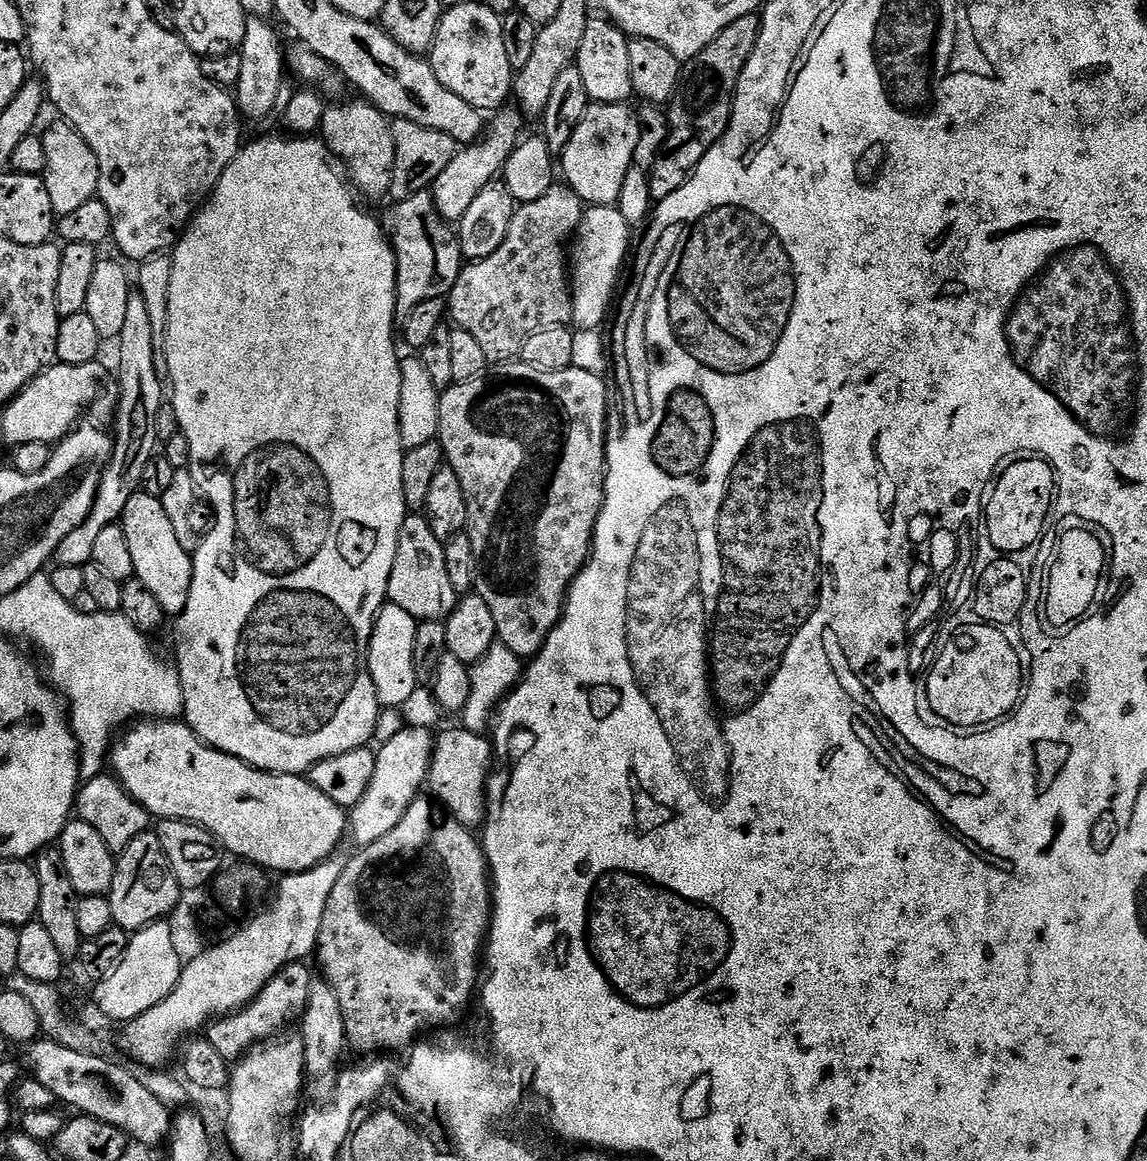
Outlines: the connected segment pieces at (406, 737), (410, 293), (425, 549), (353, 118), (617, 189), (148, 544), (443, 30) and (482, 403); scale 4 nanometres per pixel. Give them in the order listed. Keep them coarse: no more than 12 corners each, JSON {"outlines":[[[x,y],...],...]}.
{"outlines":[[[406,726],[379,745],[350,810],[357,849],[402,822],[425,787],[434,736]],[[431,191],[382,223],[396,255],[396,315],[447,297],[465,258]],[[427,515],[398,534],[388,600],[417,622],[447,621],[444,541]],[[363,98],[329,103],[319,135],[361,197],[394,178],[392,120]],[[589,103],[558,164],[588,206],[615,206],[638,146],[628,104]],[[143,490],[122,527],[135,579],[164,613],[190,598],[193,553],[160,498]],[[479,2],[440,17],[438,82],[485,114],[509,103],[502,17]],[[604,376],[440,394],[475,595],[539,654],[592,555]]]}

